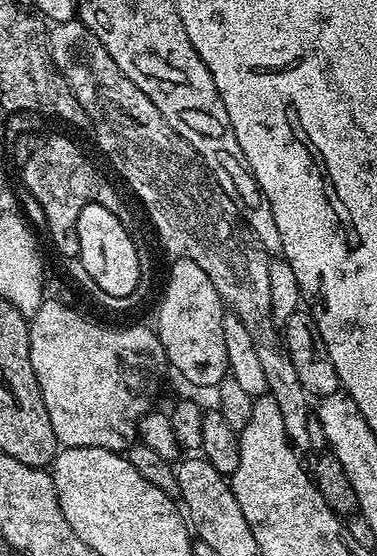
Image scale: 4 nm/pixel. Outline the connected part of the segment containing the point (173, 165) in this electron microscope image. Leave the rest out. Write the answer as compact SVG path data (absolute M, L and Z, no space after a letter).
M76 18L55 24L50 29L47 46L51 50L52 62L69 82L77 102L81 102L90 127L92 129L95 127L95 140L99 143L100 150L111 159L110 167L112 169L115 167L120 172L119 176L135 194L138 203L146 208L150 223L154 225L155 232L159 235L160 245L164 249L167 247L172 252L170 254L172 257L197 262L197 266L201 266L205 274L209 274L209 282L213 282L224 305L234 315L239 316L241 322L245 322L245 326L249 326L253 334L253 347L257 349L257 358L261 361L265 374L267 391L281 409L285 434L296 449L310 449L309 418L313 415L313 408L312 405L311 408L307 405L308 394L301 386L301 381L297 379L297 370L293 370L293 362L287 353L280 329L271 319L269 266L272 257L263 249L259 239L251 233L247 223L240 218L229 194L225 194L225 190L221 190L221 186L212 178L210 170L197 154L197 150L193 150L193 146L189 146L189 142L185 142L185 138L181 138L181 134L177 134L177 130L173 130L173 126L165 122L161 110L157 110L157 106L153 106L153 102L149 102L149 98L145 98L145 94L141 94L141 90L137 90L137 86L133 86L133 82L125 78L117 62L109 58L109 50L101 46L97 34L90 32L83 25L82 20Z

